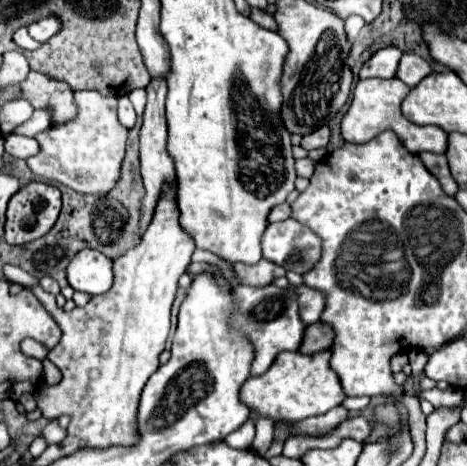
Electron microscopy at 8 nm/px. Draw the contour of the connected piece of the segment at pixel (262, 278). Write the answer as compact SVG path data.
M261 259L257 265L251 265L251 267L243 265L243 263L235 263L233 271L241 285L251 285L251 287L267 287L273 283L273 279L285 275L283 267L279 267L267 259Z

